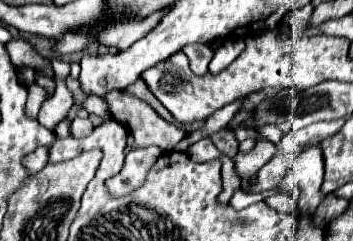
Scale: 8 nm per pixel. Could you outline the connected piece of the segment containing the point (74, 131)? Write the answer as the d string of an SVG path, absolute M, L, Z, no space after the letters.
M75 117L71 121L71 127L69 127L69 135L79 139L79 137L85 137L93 131L93 123L89 119L81 119L81 117Z

